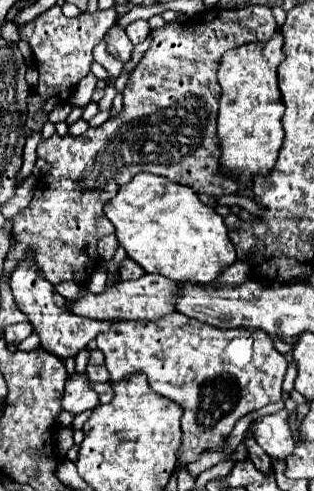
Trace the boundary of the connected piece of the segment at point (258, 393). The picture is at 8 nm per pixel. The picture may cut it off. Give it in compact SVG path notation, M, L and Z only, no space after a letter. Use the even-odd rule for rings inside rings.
M171 312L155 322L113 322L107 332L97 334L95 342L105 354L111 382L119 382L133 372L145 372L149 386L157 394L183 406L183 438L177 452L177 460L183 464L195 462L205 450L225 448L225 440L239 418L281 400L287 360L275 350L273 340L263 330L219 330Z

